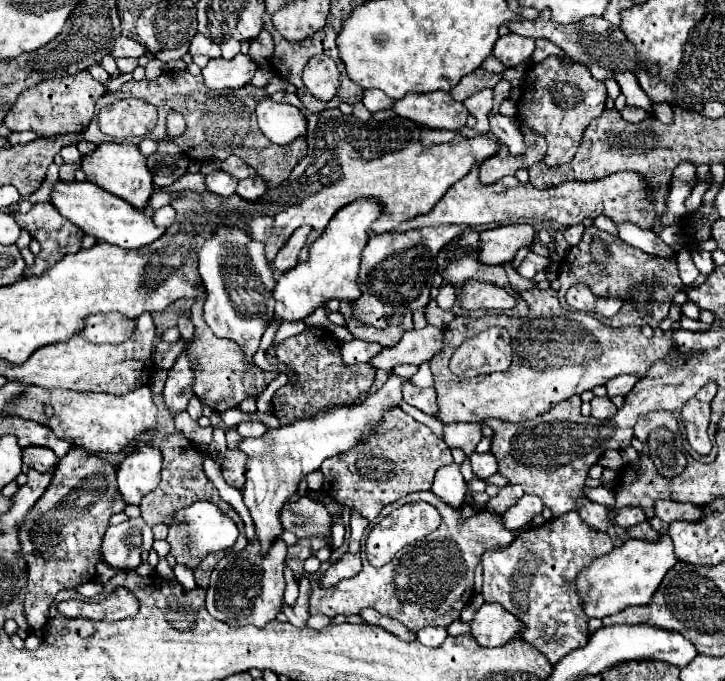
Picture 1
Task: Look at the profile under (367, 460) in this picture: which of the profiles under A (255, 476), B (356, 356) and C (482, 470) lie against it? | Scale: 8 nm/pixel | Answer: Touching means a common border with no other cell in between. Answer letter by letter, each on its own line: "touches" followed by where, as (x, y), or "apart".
A: touches (361, 439)
B: apart
C: apart

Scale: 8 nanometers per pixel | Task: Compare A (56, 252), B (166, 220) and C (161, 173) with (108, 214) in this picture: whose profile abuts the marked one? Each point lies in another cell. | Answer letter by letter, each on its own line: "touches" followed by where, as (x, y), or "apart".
A: touches (66, 218)
B: touches (156, 225)
C: apart

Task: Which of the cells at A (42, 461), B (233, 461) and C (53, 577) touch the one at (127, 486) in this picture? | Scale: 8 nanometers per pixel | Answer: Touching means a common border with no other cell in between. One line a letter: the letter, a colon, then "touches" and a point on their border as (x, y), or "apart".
A: apart
B: apart
C: touches (118, 488)

